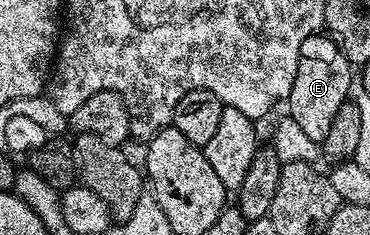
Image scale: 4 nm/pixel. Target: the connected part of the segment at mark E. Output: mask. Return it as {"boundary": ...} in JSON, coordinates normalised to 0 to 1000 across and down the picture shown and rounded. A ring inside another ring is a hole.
{"boundary":[[[857,145],[816,179],[805,315],[795,315],[795,366],[773,430],[773,477],[795,502],[795,519],[805,519],[805,540],[838,591],[873,604],[881,587],[892,532],[903,519],[903,485],[914,485],[914,468],[943,421],[951,306],[954,277],[943,272],[930,217],[897,174],[895,153]]]}

